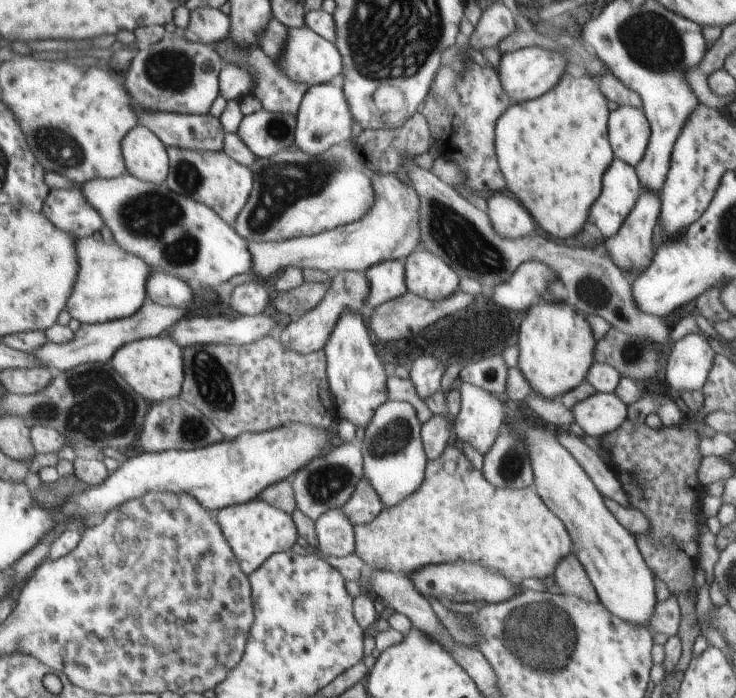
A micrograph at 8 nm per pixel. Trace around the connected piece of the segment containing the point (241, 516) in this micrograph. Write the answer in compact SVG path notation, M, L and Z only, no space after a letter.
M260 499L222 508L215 512L215 519L226 544L238 560L240 570L246 576L257 570L270 556L291 551L297 542L297 528L291 516Z

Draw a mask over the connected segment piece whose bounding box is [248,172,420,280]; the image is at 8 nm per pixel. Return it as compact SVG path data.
M370 173L374 204L360 220L309 237L278 242L248 242L254 260L252 272L259 280L266 280L277 270L294 264L304 269L327 272L332 277L340 271L365 272L367 268L385 261L404 261L420 245L420 196L412 184L405 184L396 173Z

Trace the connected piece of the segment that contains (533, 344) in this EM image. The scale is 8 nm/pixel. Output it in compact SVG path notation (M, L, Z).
M539 300L526 312L526 320L520 326L518 370L528 380L533 393L538 393L543 399L553 400L561 397L564 392L576 388L586 379L588 368L595 362L594 346L596 340L586 315L576 312L566 302L547 302Z

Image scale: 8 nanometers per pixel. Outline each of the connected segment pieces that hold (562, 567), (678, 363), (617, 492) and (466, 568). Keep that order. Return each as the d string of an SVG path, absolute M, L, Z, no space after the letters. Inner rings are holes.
M575 555L560 560L553 576L555 580L553 590L559 595L570 594L583 600L599 600L598 592L590 582L590 576L586 574L584 566Z
M692 332L674 343L671 350L664 376L668 388L680 395L702 391L716 356L708 336Z
M557 430L558 440L562 442L562 446L574 456L574 460L578 460L578 464L582 464L582 470L590 476L590 480L594 480L594 485L598 488L598 492L602 492L604 497L609 497L614 502L622 506L630 507L628 504L628 494L620 484L620 478L594 450L590 448L584 438L577 437L575 434L566 430Z
M474 563L438 564L428 568L420 568L418 572L412 572L409 576L412 578L412 582L416 584L420 594L424 594L428 599L434 596L436 600L449 605L453 602L464 604L465 607L477 606L484 602L500 603L516 596L516 594L522 594L518 581L514 582L514 580L510 580L498 572L492 572L492 570L482 568L482 566Z

